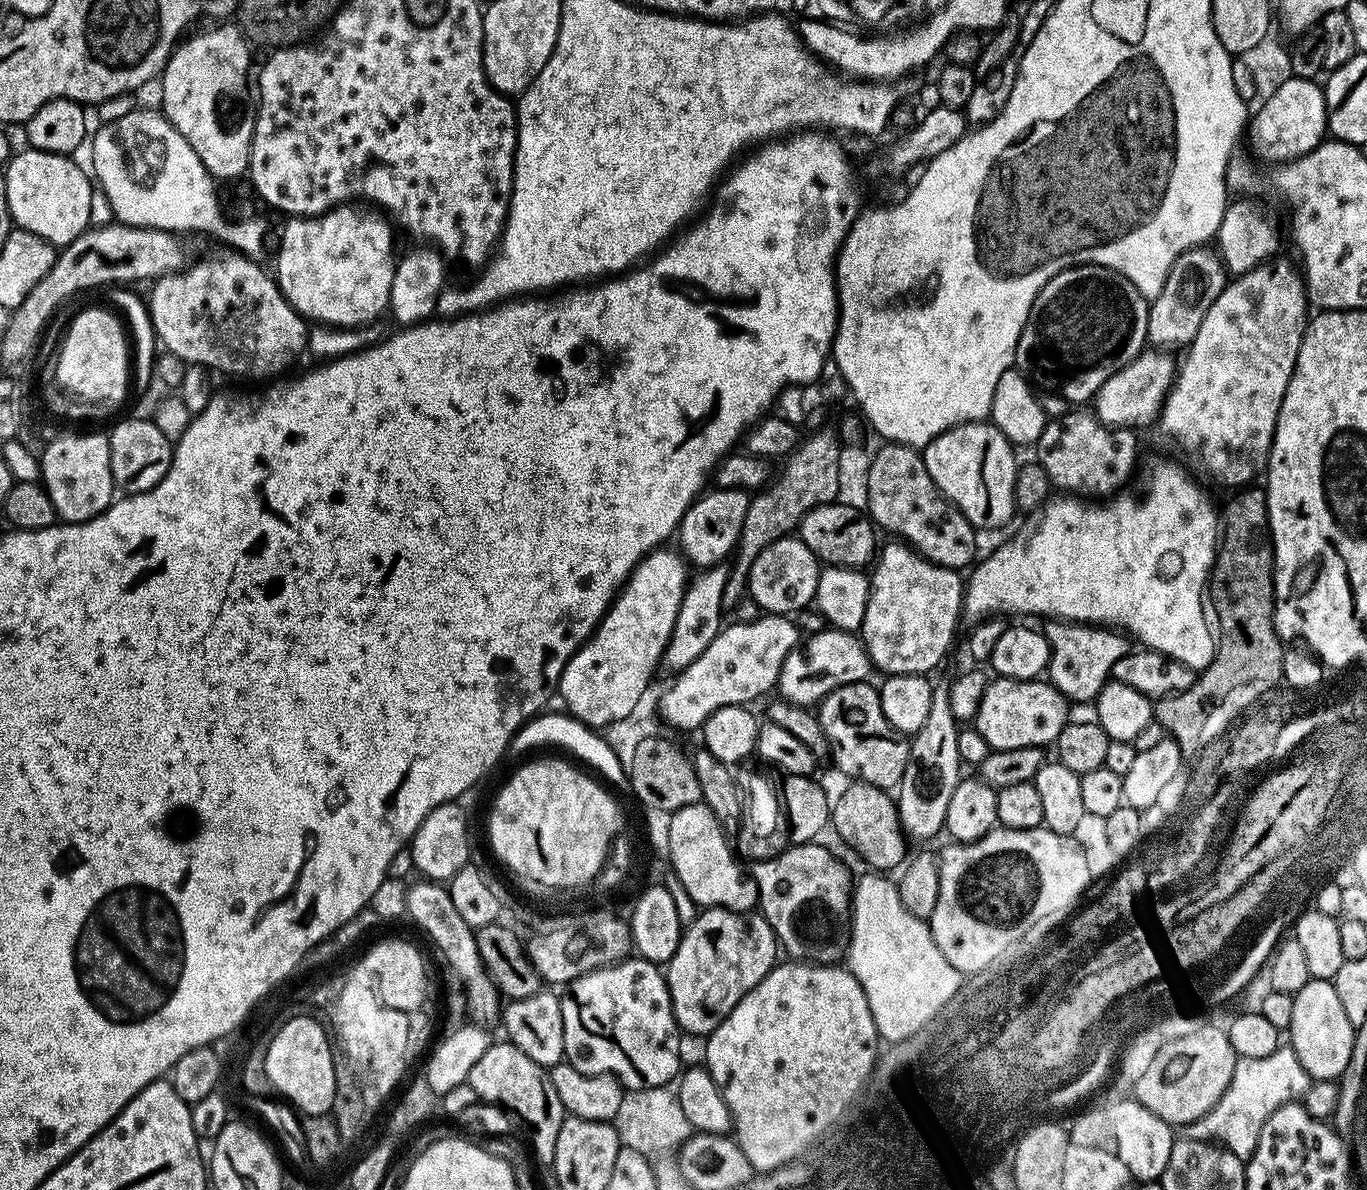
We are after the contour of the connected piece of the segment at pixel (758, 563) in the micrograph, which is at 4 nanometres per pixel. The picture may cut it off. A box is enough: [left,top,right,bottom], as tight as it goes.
[748,538,821,614]

